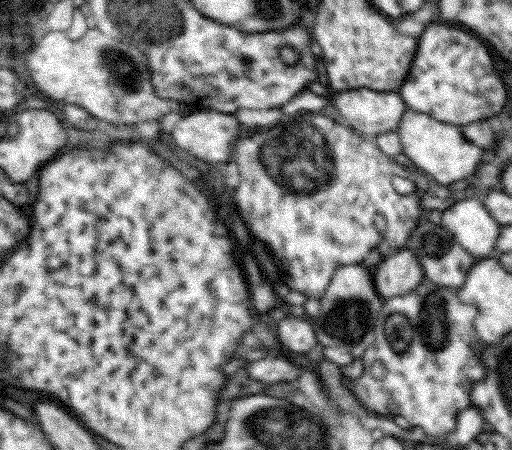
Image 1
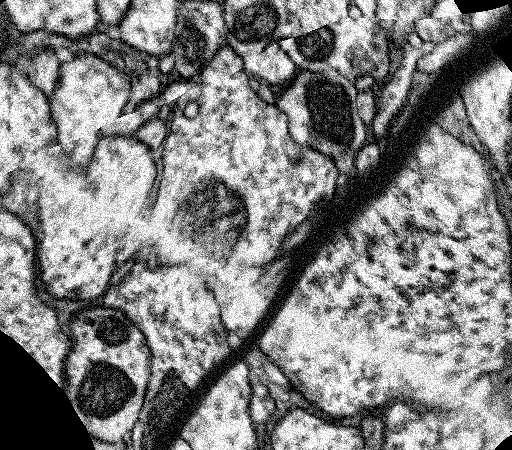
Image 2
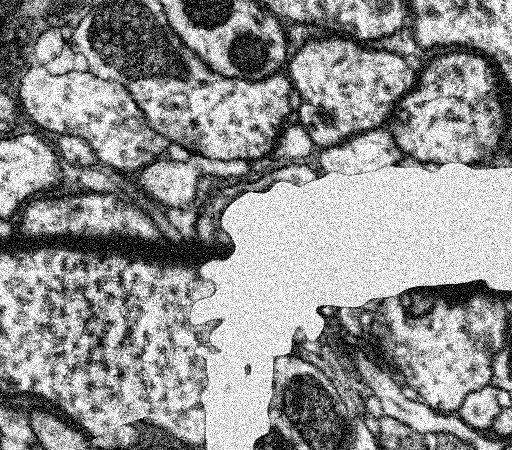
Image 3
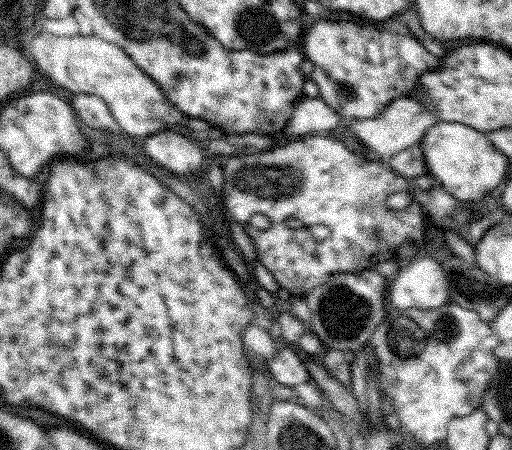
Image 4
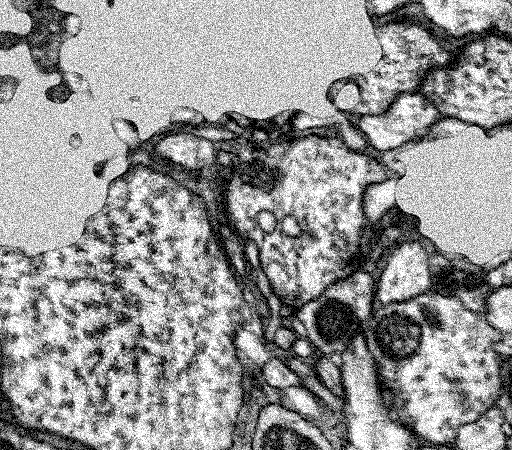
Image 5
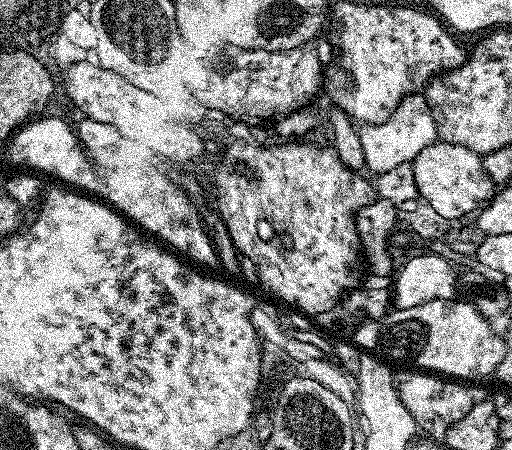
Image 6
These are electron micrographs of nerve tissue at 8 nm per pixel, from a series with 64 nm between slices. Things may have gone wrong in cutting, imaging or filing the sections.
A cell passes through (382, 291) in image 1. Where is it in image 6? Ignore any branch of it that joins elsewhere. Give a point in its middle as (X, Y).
(427, 278)

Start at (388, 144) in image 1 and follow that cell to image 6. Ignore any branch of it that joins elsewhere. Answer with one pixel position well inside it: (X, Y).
(399, 185)

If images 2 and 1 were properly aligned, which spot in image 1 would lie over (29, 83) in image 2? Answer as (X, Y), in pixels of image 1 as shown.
(482, 119)

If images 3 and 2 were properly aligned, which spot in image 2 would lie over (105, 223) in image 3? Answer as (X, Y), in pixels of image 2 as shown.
(293, 339)

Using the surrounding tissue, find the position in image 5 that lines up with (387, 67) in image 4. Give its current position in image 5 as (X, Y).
(392, 60)

